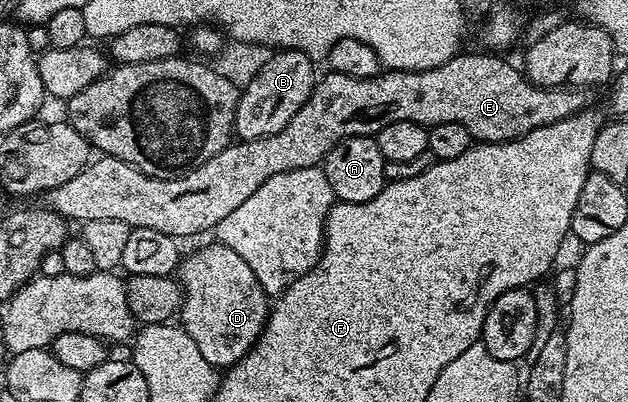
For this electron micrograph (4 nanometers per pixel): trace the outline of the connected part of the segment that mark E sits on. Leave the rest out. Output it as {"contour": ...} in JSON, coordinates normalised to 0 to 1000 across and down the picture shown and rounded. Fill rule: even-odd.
{"contour":[[[739,127],[715,154],[675,179],[610,174],[600,189],[567,194],[556,184],[522,177],[521,189],[510,187],[503,197],[502,219],[479,264],[479,274],[473,274],[473,284],[467,284],[462,303],[452,308],[447,323],[441,323],[441,333],[411,338],[406,348],[369,353],[346,383],[339,383],[333,403],[317,408],[312,418],[299,418],[290,433],[264,438],[232,438],[225,423],[186,393],[159,386],[140,403],[116,443],[110,443],[110,453],[97,453],[97,463],[80,468],[72,483],[73,515],[97,532],[108,552],[188,542],[209,570],[256,572],[256,582],[269,582],[280,592],[311,587],[315,577],[334,580],[341,572],[352,542],[358,542],[377,512],[384,512],[384,502],[390,502],[390,493],[396,493],[396,483],[403,483],[403,473],[409,473],[416,453],[435,443],[435,433],[513,410],[521,378],[530,373],[537,353],[557,338],[597,338],[607,323],[607,313],[619,313],[619,303],[664,303],[675,313],[702,303],[734,303],[734,313],[740,313],[740,323],[747,323],[747,333],[758,351],[790,358],[820,348],[826,338],[842,333],[842,323],[855,323],[861,313],[874,313],[881,303],[893,303],[900,294],[916,289],[927,279],[936,256],[935,239],[928,231],[933,226],[920,216],[863,219],[841,199],[822,162],[818,169],[811,152],[799,149],[795,142],[799,137],[768,127]]]}

